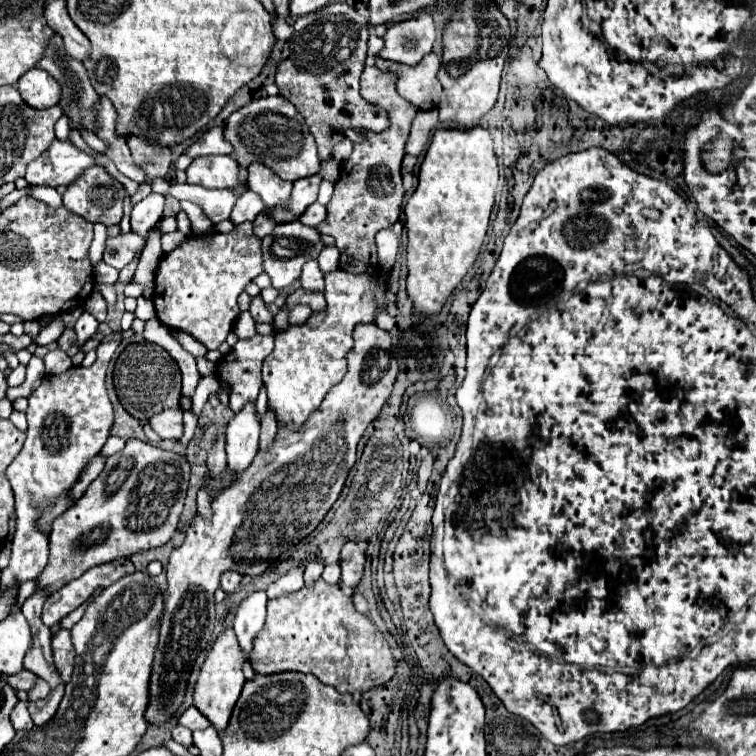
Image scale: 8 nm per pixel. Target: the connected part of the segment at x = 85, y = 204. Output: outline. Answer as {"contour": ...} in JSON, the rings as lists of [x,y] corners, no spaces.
{"contour":[[[90,167],[74,185],[66,187],[62,195],[64,207],[84,217],[90,223],[114,225],[122,219],[122,201],[126,197],[124,187],[114,181],[104,169]]]}

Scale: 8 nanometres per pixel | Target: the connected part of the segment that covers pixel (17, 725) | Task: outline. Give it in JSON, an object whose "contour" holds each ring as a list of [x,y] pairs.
{"contour":[[[18,701],[18,705],[12,709],[10,719],[12,719],[14,729],[32,729],[34,723],[28,713],[28,701]]]}

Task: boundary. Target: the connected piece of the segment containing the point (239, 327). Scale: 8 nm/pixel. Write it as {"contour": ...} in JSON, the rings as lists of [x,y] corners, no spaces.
{"contour":[[[248,311],[240,313],[236,325],[234,325],[234,333],[240,337],[240,339],[248,339],[252,335],[256,335],[256,329],[254,329],[254,319]]]}

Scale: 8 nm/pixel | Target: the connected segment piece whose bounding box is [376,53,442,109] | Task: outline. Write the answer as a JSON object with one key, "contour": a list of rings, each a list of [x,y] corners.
{"contour":[[[436,53],[426,55],[416,67],[408,67],[408,65],[398,65],[392,61],[384,61],[378,59],[376,67],[380,69],[390,69],[394,73],[398,73],[398,93],[408,99],[414,107],[420,109],[434,109],[440,101],[440,93],[442,93],[442,85],[436,77],[438,69],[440,69],[440,59]]]}

